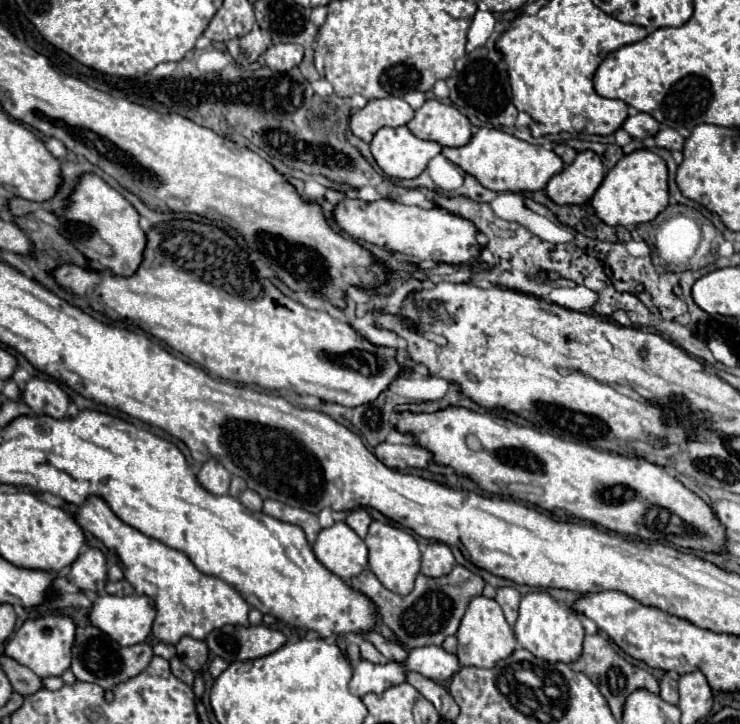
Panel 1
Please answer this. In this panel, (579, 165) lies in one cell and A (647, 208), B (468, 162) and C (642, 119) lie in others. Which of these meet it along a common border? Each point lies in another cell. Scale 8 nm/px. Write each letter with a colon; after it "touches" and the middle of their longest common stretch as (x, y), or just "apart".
A: touches (599, 186)
B: touches (553, 175)
C: apart

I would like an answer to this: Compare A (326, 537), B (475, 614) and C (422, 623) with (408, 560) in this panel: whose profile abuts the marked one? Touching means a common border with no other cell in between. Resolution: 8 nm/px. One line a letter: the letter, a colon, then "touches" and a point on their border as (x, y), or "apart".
A: touches (367, 551)
B: apart
C: touches (390, 589)

